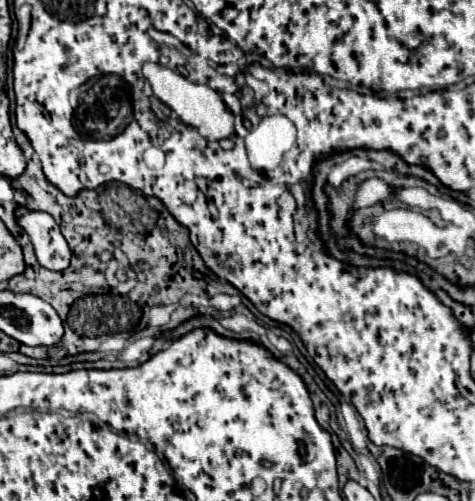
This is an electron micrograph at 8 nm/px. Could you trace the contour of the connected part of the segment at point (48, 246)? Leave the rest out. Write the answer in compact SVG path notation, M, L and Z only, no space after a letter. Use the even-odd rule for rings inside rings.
M21 209L17 215L23 215L21 221L29 221L23 223L23 227L27 229L31 243L35 247L35 255L37 261L51 271L63 271L69 267L69 259L71 259L71 249L65 241L65 237L59 231L59 225L53 221L53 217L49 213L43 211L27 211ZM31 225L35 225L35 229L31 231Z

